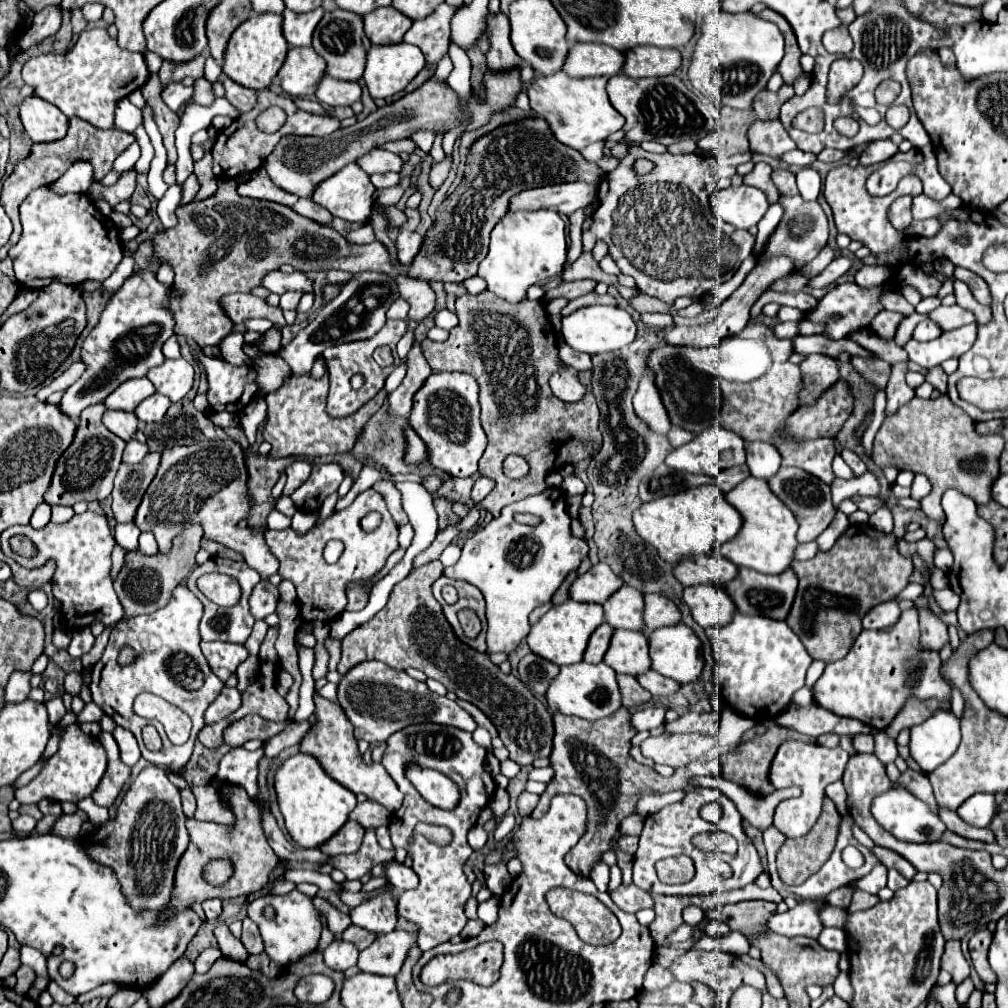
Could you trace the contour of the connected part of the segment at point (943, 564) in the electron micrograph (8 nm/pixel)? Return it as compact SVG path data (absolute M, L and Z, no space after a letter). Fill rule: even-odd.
M935 548L935 566L947 572L953 566L953 554L947 548Z

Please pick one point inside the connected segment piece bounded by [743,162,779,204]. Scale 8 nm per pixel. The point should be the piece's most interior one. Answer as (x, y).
(760, 177)

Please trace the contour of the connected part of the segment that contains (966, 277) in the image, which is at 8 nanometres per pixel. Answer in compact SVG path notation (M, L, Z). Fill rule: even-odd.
M955 268L955 278L957 278L957 280L963 280L963 282L971 288L973 296L975 296L981 304L989 306L989 302L991 302L991 298L989 298L989 288L987 288L987 282L985 282L981 276L977 276L975 272L965 270L965 268Z

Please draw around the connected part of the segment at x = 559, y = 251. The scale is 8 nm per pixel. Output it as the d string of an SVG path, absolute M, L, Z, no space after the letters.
M517 210L507 212L491 232L491 246L487 258L479 266L479 276L487 282L489 290L507 302L525 298L527 288L557 276L567 264L565 224L553 210Z

